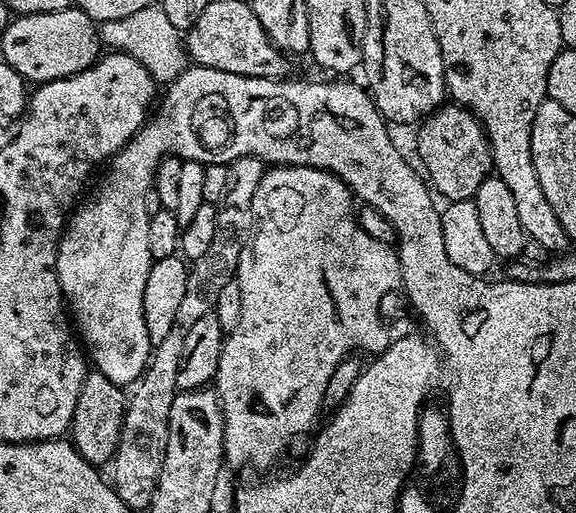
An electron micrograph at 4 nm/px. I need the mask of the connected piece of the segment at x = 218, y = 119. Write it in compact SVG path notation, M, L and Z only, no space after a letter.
M186 66L168 84L166 91L169 92L160 96L161 104L159 99L145 124L108 160L109 172L98 185L97 192L70 214L57 246L57 276L61 294L83 343L85 338L84 346L92 366L112 383L136 384L149 366L151 340L147 323L143 321L143 289L147 289L147 277L155 260L151 257L151 249L147 249L149 215L143 201L157 175L157 164L168 155L206 165L228 165L239 156L254 155L262 164L277 165L281 159L301 159L297 151L305 151L305 135L313 139L313 135L321 131L321 123L317 123L317 119L321 119L321 111L317 111L317 107L337 107L337 115L341 115L341 111L349 111L353 103L361 103L361 107L369 111L370 92L353 83L304 83L293 78L252 79L210 67Z

